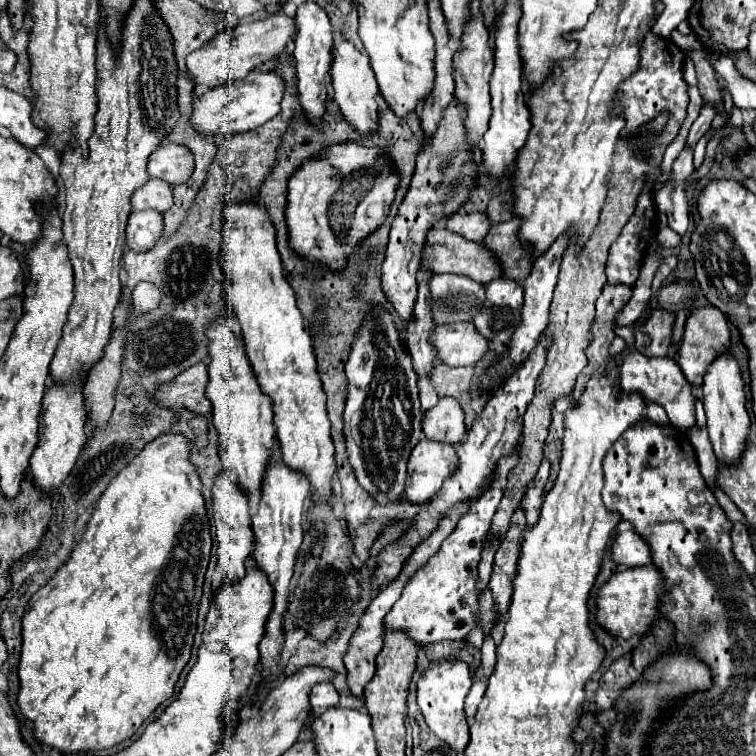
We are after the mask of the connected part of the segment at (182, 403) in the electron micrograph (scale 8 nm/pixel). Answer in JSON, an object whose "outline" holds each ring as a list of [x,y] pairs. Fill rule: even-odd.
{"outline":[[[201,362],[181,372],[171,382],[159,386],[153,392],[153,398],[163,408],[171,408],[171,410],[185,408],[185,410],[191,410],[193,414],[209,414],[211,404],[205,398],[207,382],[209,382],[207,366]]]}

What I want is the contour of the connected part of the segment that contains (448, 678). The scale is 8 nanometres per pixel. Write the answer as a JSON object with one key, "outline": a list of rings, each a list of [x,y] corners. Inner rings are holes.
{"outline":[[[461,660],[431,662],[431,666],[417,680],[417,704],[427,726],[437,738],[447,742],[453,750],[465,750],[465,746],[469,744],[469,726],[463,706],[471,690],[471,684],[471,670]]]}

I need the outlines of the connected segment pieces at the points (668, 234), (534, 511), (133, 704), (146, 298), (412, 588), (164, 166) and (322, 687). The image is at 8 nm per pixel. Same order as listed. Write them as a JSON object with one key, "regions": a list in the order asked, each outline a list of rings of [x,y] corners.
{"regions":[[[[663,228],[659,234],[657,234],[657,242],[661,246],[679,246],[681,244],[681,236],[677,232],[673,232],[671,228]]],[[[543,460],[535,480],[529,484],[527,488],[527,494],[523,496],[523,502],[519,504],[519,508],[523,510],[525,514],[525,520],[527,520],[527,528],[535,526],[537,518],[539,518],[539,510],[541,510],[541,502],[543,502],[543,486],[549,478],[549,462]]],[[[163,434],[149,442],[127,468],[123,468],[101,494],[99,502],[93,508],[87,530],[73,548],[69,560],[53,574],[53,578],[33,594],[25,608],[23,622],[23,644],[21,644],[21,660],[19,660],[19,696],[17,704],[21,714],[33,722],[33,738],[35,742],[55,748],[61,754],[95,754],[99,750],[113,748],[123,740],[131,738],[139,726],[155,712],[159,704],[169,700],[175,692],[175,684],[183,666],[189,662],[193,636],[195,636],[195,620],[197,608],[203,590],[203,576],[209,564],[211,536],[209,536],[209,520],[205,514],[205,502],[201,496],[201,482],[193,464],[189,462],[189,442],[181,434]]],[[[149,282],[137,284],[137,288],[133,290],[133,306],[135,306],[133,314],[139,316],[143,312],[157,308],[159,300],[161,300],[161,292],[153,284],[149,284]]],[[[489,488],[475,504],[471,504],[469,512],[459,520],[457,528],[451,536],[441,544],[441,548],[421,566],[409,582],[403,586],[401,598],[393,604],[391,612],[385,616],[383,626],[387,632],[405,632],[417,644],[425,646],[441,640],[463,640],[469,630],[477,624],[473,612],[479,612],[483,632],[489,634],[495,626],[495,612],[489,588],[477,596],[477,564],[483,550],[483,536],[487,534],[495,510],[503,498],[503,492],[497,488]]],[[[161,144],[147,162],[147,174],[151,178],[161,178],[165,182],[183,184],[193,172],[193,154],[185,146]]],[[[321,682],[321,684],[313,686],[313,690],[309,692],[309,704],[315,712],[337,706],[337,702],[339,702],[339,694],[331,682]]]]}

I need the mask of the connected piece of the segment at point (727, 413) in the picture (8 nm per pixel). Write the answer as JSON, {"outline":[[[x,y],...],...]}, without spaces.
{"outline":[[[731,352],[719,354],[705,372],[705,382],[701,386],[703,390],[703,404],[707,414],[707,430],[709,438],[715,450],[715,456],[723,462],[737,462],[745,450],[745,438],[749,436],[749,416],[745,410],[745,392],[743,392],[743,378],[737,366],[737,360]]]}

